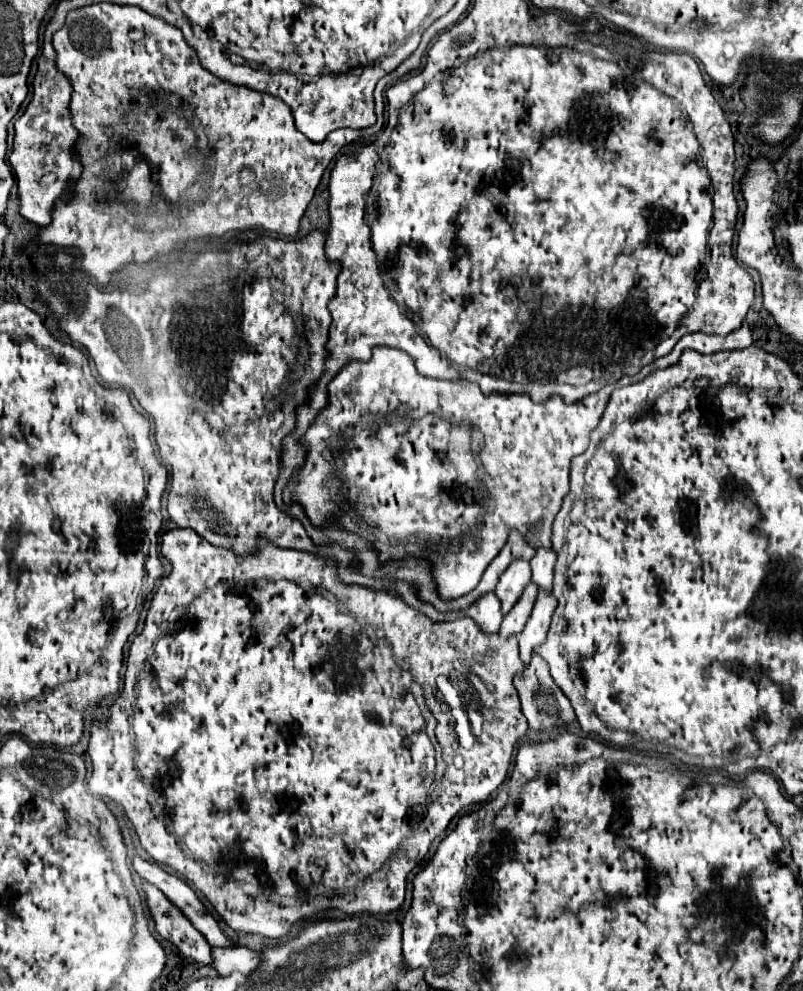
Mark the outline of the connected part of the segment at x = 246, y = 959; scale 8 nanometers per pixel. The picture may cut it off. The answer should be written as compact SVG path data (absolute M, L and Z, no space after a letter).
M213 947L213 961L211 967L221 975L241 973L249 975L257 969L259 955L255 951L249 951L247 947Z

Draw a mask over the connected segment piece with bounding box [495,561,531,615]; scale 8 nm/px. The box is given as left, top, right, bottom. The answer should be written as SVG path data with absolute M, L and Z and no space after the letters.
M513 561L511 567L507 567L507 571L501 575L495 587L495 595L501 601L503 615L507 615L509 609L519 601L527 587L527 581L531 581L531 567L527 561Z

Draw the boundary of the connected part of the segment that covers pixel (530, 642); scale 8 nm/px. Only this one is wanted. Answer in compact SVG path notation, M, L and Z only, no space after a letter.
M539 591L539 597L537 597L533 613L531 613L531 617L527 621L527 627L517 637L517 641L519 641L519 657L521 657L521 661L525 665L531 661L533 649L545 641L555 607L557 607L555 597L551 593L547 593L547 591Z

